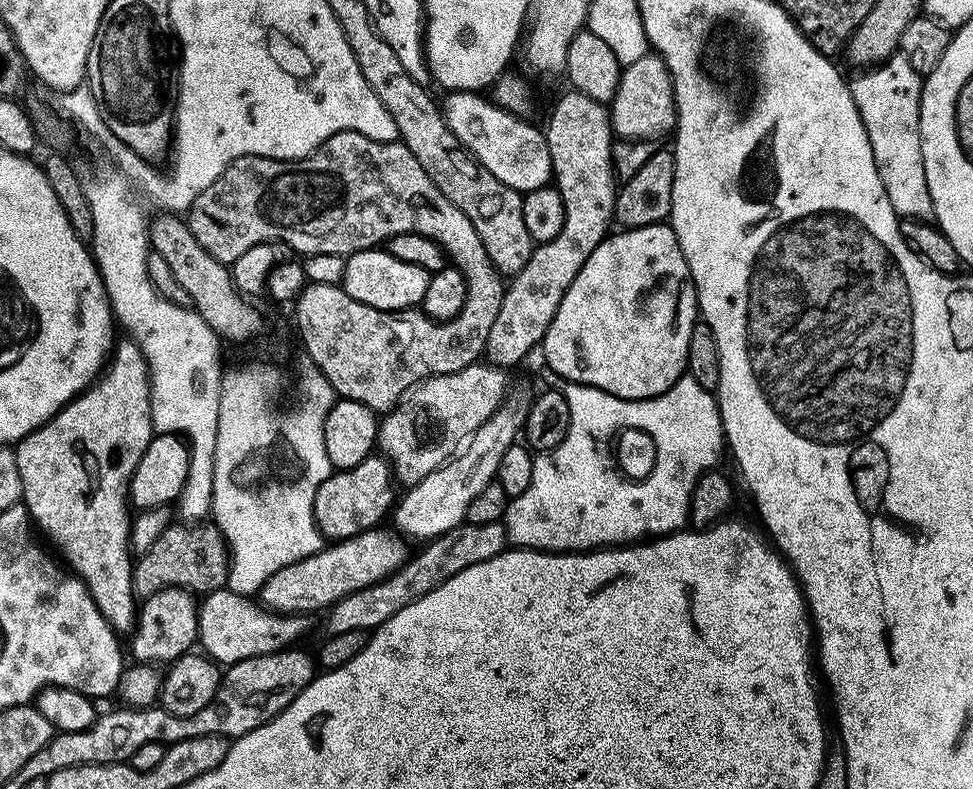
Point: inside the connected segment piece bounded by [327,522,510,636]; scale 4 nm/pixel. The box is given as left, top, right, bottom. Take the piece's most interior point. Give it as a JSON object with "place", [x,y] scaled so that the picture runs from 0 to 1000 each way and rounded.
{"place":[482,691]}

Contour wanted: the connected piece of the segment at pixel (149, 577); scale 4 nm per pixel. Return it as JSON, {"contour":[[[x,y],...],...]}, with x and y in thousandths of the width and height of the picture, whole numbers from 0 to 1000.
{"contour":[[[188,663],[176,665],[164,684],[146,705],[137,721],[137,740],[143,759],[157,757],[173,745],[191,747],[200,754],[211,755],[233,747],[237,725],[237,706],[233,686],[221,667],[202,665],[194,669]]]}

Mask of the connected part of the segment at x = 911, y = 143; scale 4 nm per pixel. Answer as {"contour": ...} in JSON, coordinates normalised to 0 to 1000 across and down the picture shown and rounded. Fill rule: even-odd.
{"contour":[[[922,68],[909,81],[885,90],[883,94],[885,96],[880,103],[877,100],[874,106],[876,123],[890,160],[890,170],[894,170],[894,185],[898,185],[898,205],[906,226],[906,236],[911,236],[915,261],[919,261],[921,272],[926,280],[961,280],[960,251],[956,251],[956,231],[952,231],[952,205],[948,200],[946,179],[946,131],[950,123],[951,98],[946,96],[943,89],[939,89],[939,84],[935,84],[935,79],[928,68]]]}

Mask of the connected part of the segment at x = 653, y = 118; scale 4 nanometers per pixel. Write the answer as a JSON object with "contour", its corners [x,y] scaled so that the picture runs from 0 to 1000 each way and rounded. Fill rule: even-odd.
{"contour":[[[667,68],[644,82],[637,99],[637,113],[627,132],[629,166],[638,179],[677,179],[695,160],[695,115],[691,113],[691,95],[680,72]]]}

